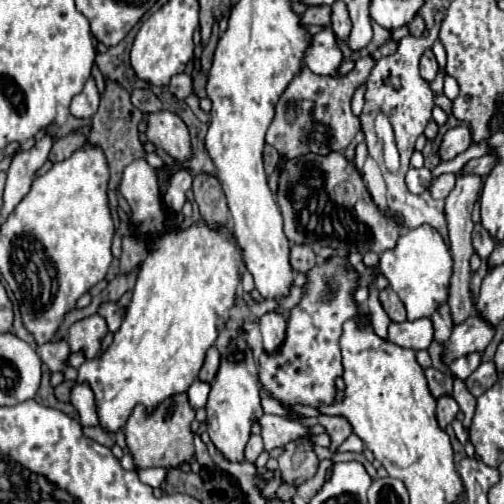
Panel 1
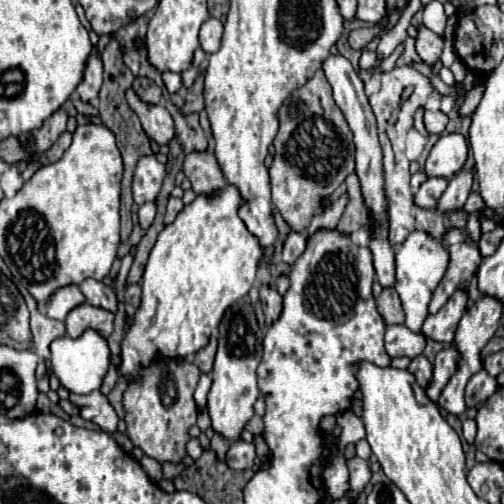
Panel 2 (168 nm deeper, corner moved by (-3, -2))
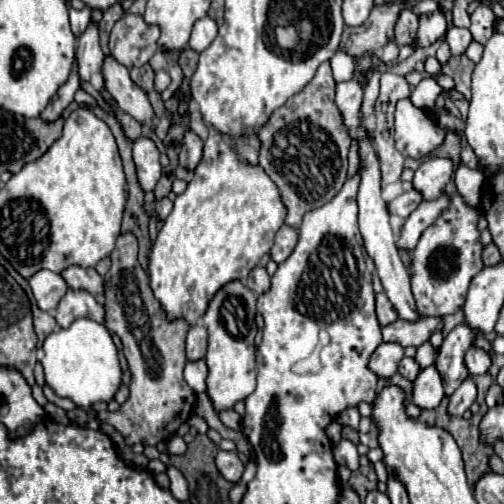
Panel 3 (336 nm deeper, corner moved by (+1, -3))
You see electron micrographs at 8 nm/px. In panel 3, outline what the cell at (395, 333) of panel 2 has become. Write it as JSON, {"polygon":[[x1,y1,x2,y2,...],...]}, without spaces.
{"polygon":[[380,343,370,355,368,369,376,373,378,379,390,379,398,371,398,363,404,357,404,349,398,343]]}

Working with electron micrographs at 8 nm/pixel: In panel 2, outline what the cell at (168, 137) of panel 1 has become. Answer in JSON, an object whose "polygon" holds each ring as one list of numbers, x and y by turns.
{"polygon":[[128,90,126,98,130,102,130,108,136,110,144,132,158,144,170,144,170,140,176,136,174,120,170,116,170,112,160,104,150,106,150,104,138,102,138,96,134,94,134,90]]}

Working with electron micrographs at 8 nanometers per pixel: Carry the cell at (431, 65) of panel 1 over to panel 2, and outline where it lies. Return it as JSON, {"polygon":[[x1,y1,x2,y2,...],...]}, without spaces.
{"polygon":[[428,28,418,30,418,36,416,36,416,52,418,52,418,56,422,58,424,64,434,66,440,60,442,46,444,46,444,42,442,42,440,36,436,36,434,32,430,32]]}

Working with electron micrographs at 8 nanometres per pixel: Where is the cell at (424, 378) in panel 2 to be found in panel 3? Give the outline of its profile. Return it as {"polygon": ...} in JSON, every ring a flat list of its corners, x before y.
{"polygon":[[404,357,404,359,400,361,398,373,400,373,402,377,406,377,408,381,414,381,414,379,418,377,418,365,414,363,414,359,412,359,412,357]]}

